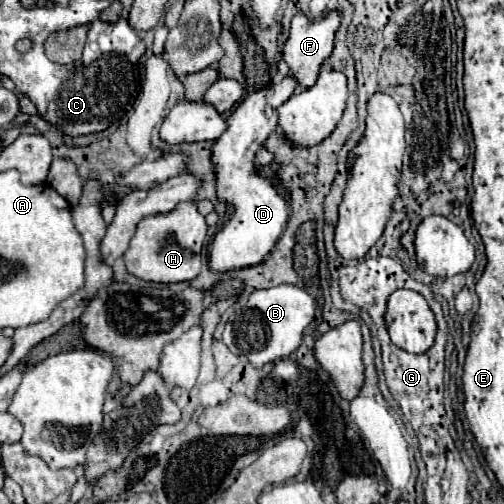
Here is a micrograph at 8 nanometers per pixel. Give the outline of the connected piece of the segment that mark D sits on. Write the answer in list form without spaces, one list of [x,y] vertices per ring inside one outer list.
[[[289,73],[283,77],[283,81],[271,83],[247,95],[229,115],[227,131],[213,145],[213,163],[217,169],[217,199],[235,207],[229,223],[223,225],[223,229],[211,243],[209,263],[215,271],[231,271],[263,263],[287,225],[289,205],[277,191],[275,183],[259,173],[255,155],[263,147],[267,137],[277,129],[277,107],[293,95],[297,85],[297,79]]]

